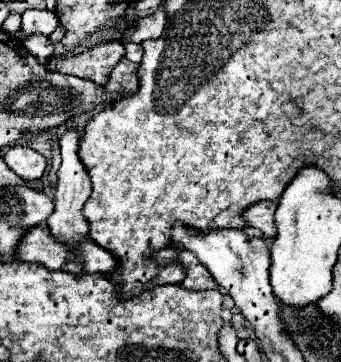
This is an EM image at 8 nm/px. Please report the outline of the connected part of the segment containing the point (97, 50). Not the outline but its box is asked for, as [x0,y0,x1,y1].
[80,41,124,85]

